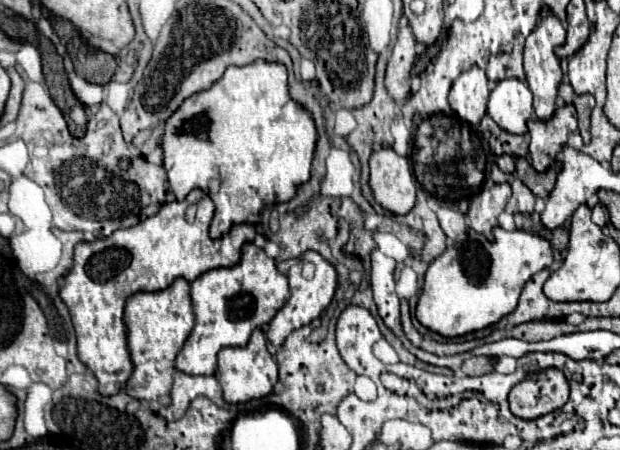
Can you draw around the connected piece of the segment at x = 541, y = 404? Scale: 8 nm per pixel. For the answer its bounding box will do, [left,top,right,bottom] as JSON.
[509,368,569,420]

